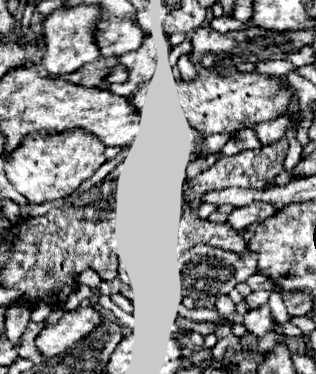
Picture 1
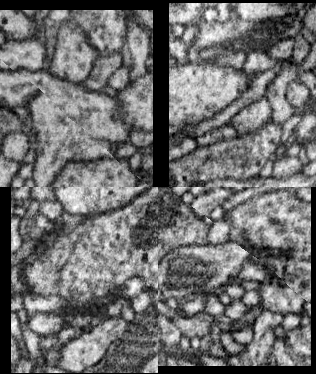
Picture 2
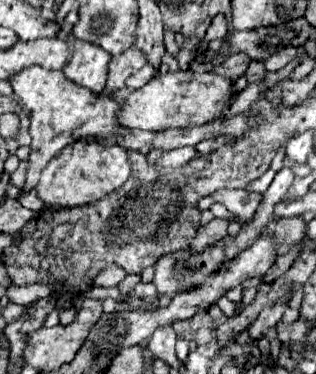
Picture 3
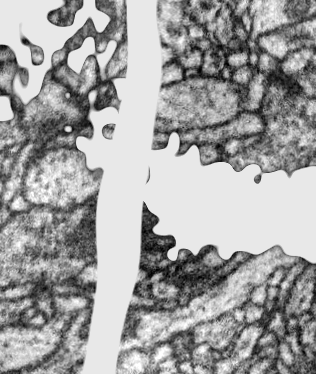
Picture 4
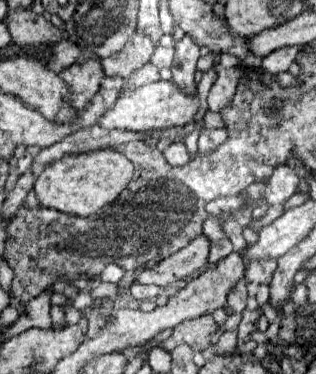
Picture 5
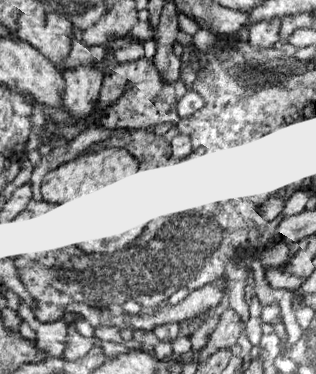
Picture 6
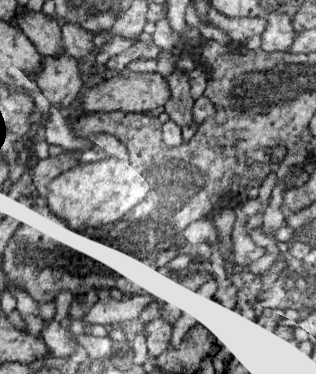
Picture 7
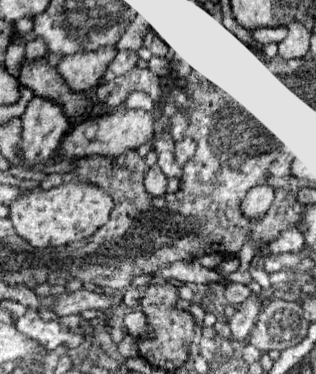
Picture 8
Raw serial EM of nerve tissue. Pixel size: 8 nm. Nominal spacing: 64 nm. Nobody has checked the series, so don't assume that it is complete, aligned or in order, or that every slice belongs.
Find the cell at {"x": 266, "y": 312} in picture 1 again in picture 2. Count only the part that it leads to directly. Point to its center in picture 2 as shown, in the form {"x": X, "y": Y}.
{"x": 244, "y": 336}

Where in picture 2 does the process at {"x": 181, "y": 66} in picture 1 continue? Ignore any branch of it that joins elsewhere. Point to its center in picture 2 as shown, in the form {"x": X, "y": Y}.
{"x": 180, "y": 51}

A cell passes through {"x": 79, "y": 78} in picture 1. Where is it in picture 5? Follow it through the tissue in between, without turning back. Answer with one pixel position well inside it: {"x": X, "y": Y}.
{"x": 138, "y": 52}

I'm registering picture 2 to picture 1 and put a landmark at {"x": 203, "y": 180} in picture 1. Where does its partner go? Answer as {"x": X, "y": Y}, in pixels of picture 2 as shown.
{"x": 176, "y": 170}

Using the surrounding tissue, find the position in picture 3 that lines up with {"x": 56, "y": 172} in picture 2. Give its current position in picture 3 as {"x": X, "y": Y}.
{"x": 50, "y": 153}

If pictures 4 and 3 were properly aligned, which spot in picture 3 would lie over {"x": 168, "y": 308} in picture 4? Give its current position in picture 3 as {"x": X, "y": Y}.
{"x": 149, "y": 307}

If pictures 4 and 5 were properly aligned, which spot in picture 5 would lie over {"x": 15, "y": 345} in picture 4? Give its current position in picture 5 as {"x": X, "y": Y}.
{"x": 42, "y": 346}

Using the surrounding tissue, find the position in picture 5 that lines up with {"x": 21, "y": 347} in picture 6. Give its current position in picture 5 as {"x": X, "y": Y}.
{"x": 4, "y": 323}

